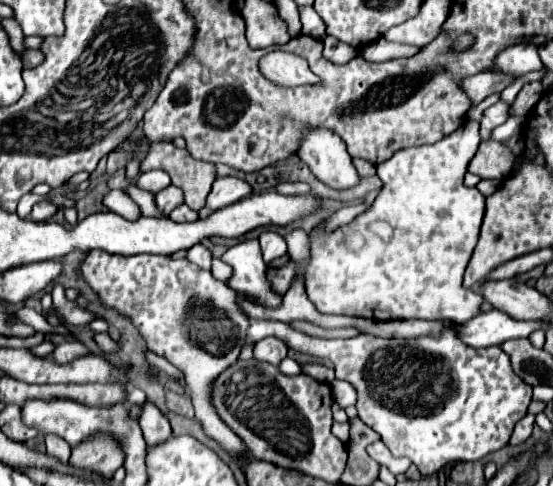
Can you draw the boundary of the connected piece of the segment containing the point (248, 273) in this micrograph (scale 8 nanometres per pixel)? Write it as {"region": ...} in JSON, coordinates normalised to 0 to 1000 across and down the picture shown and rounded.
{"region":[[[445,494],[412,510],[398,535],[416,543],[423,556],[409,588],[416,588],[427,605],[459,613],[481,634],[503,634],[510,626],[510,605],[499,605],[481,572],[481,543],[474,535],[467,494]]]}

